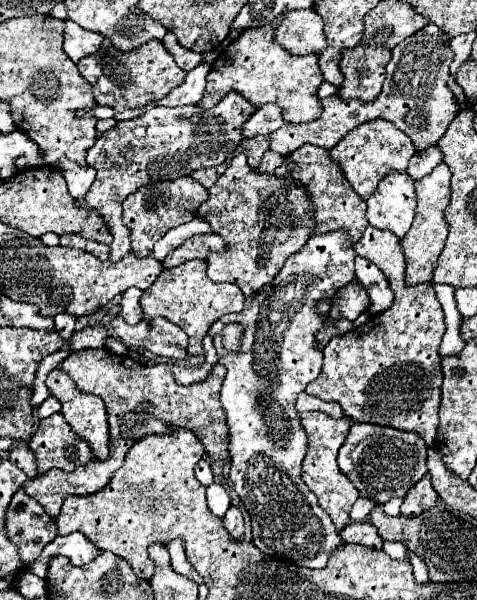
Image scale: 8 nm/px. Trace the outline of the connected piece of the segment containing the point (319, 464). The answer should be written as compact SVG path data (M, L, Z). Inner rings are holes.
M310 411L310 413L300 413L300 423L308 437L308 451L306 451L306 459L302 465L302 479L308 485L308 489L318 497L320 507L330 515L336 529L340 531L344 529L344 525L350 523L350 517L348 517L350 507L358 499L356 487L348 481L348 477L338 469L338 463L336 463L338 449L344 445L348 437L352 419L348 419L346 415L342 419L334 419L322 411Z

